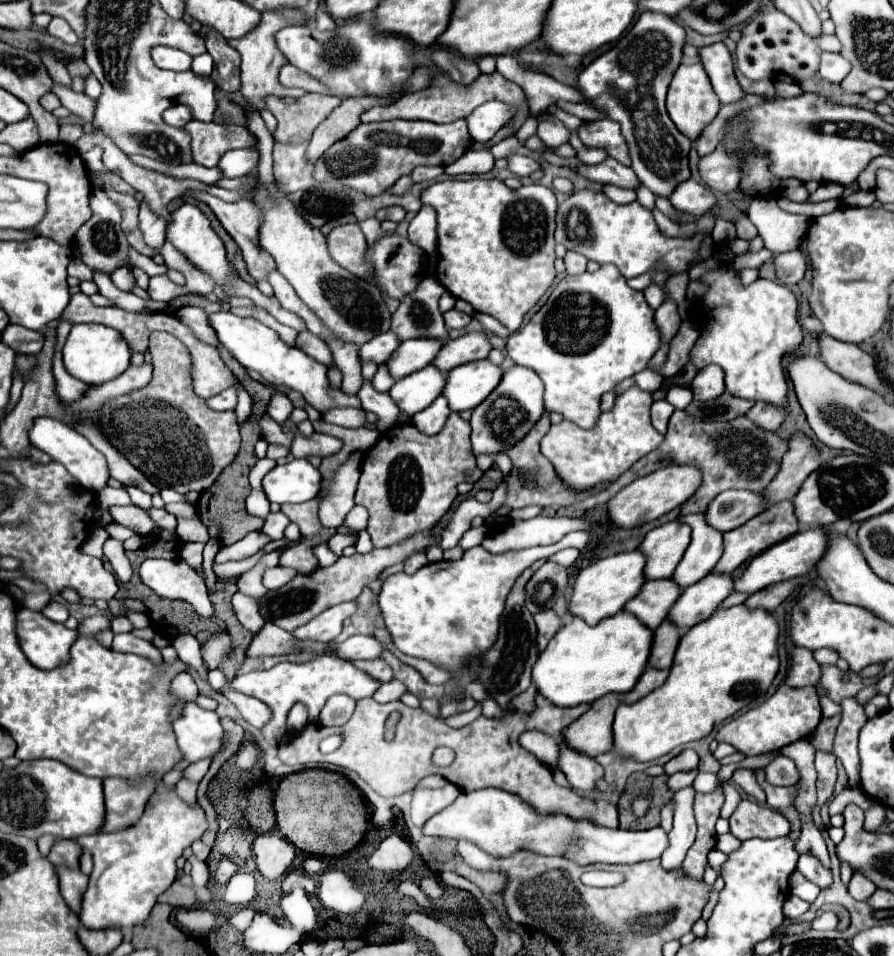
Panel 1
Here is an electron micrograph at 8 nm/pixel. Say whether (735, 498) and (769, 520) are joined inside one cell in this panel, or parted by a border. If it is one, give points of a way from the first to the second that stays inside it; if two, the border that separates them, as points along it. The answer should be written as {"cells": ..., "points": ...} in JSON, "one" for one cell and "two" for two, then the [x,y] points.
{"cells":"two","points":[[723,534],[726,531],[736,529],[736,527],[741,527],[750,519],[756,517],[756,515],[763,513],[767,508]]}

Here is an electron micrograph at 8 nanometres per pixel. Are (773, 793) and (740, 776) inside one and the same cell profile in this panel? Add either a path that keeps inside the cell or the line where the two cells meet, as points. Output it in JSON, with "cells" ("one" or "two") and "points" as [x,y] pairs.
{"cells":"two","points":[[755,770],[755,772],[757,773],[758,783],[764,788],[764,791],[766,792],[767,803]]}

